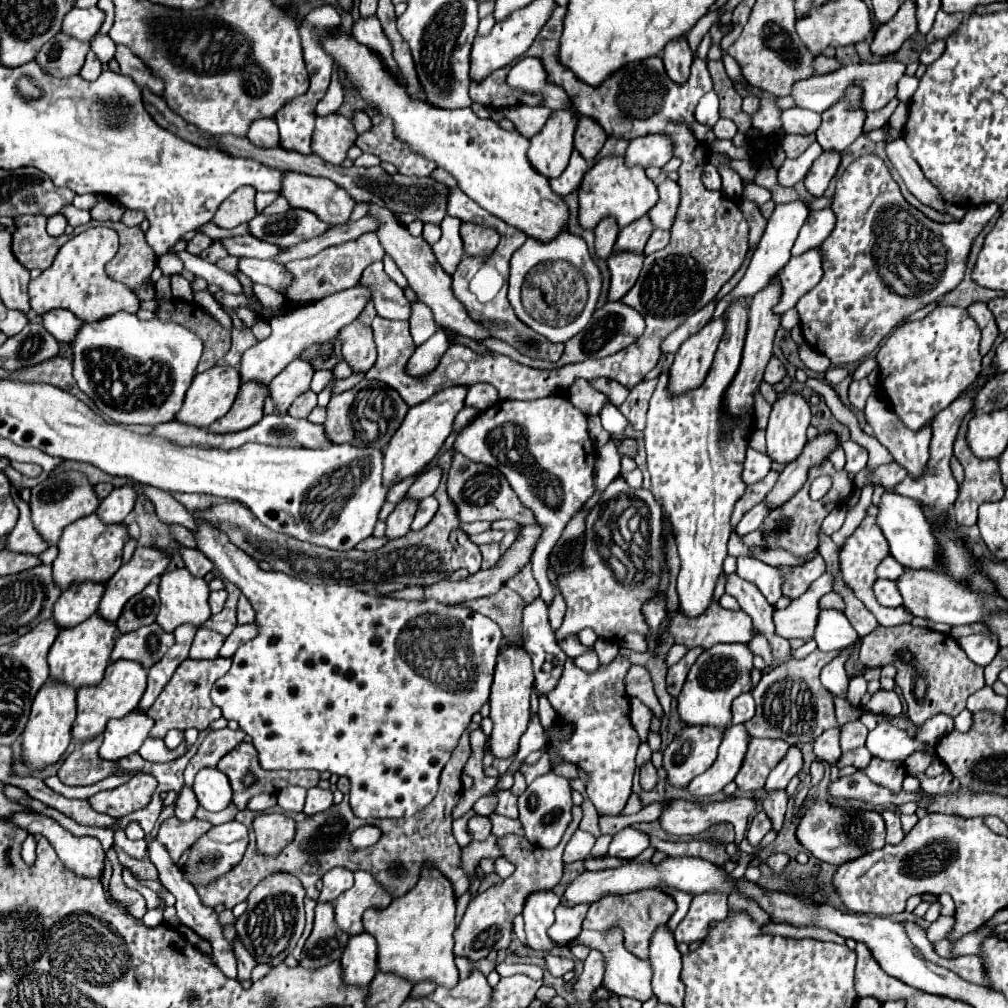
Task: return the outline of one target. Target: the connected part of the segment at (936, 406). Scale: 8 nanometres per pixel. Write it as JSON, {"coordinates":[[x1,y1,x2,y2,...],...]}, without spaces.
{"coordinates":[[936,307,920,321,898,325,876,355,882,399,908,429,922,429,978,379,982,371,978,343,980,329,962,307]]}

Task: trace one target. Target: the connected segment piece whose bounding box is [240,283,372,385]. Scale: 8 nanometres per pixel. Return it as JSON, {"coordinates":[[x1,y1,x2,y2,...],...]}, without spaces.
{"coordinates":[[356,285,350,287,346,291,328,295,312,305,304,305,300,309,276,315,270,319,270,327,272,327,272,335,260,343,256,343,254,347,250,347,242,361,240,361,240,375,242,381,256,381,256,383,264,383,268,385,290,361,294,361,306,347,310,345,322,345,324,341,336,337,336,333,352,323,354,319,358,319,358,315,362,313,362,309,368,305,368,301,372,301,372,293,368,287,364,285]]}

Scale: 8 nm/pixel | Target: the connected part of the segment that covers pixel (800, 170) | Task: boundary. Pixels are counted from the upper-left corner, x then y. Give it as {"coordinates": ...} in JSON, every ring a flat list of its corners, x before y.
{"coordinates":[[812,143,800,157,788,159,778,167,778,185,782,187,794,187,798,181,804,179,808,169,812,167,812,161,818,159,822,153,822,147,818,143]]}

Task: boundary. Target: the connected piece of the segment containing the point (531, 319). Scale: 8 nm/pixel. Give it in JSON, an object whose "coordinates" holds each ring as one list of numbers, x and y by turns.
{"coordinates":[[566,231,546,245,528,239,510,259,508,283,508,301,516,317,548,341,566,343,578,335,594,315,602,275,588,253,586,241]]}

